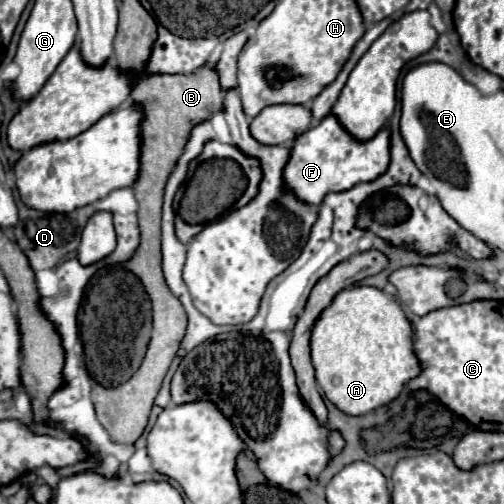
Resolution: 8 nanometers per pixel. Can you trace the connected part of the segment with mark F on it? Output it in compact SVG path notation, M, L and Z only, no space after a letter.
M327 115L319 125L301 133L293 147L291 155L283 167L285 187L297 195L303 203L319 205L329 191L347 191L361 181L373 181L385 173L389 165L389 131L381 129L369 141L355 141L337 121L337 117Z

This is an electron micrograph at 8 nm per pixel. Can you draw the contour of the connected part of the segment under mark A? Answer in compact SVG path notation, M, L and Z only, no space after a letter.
M375 287L339 291L311 331L317 385L347 415L363 415L393 401L403 385L419 373L411 331L405 311L385 291Z

